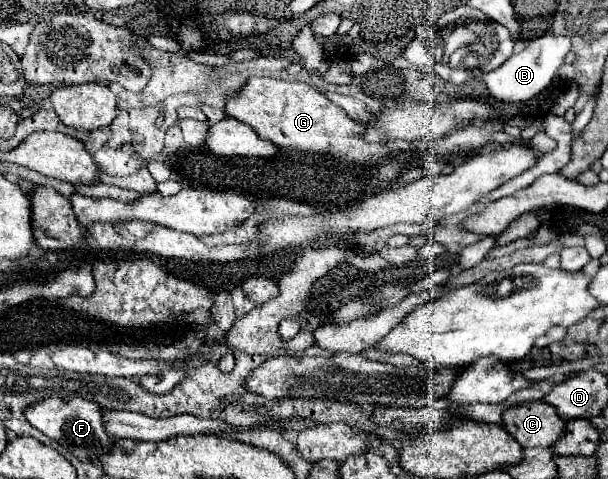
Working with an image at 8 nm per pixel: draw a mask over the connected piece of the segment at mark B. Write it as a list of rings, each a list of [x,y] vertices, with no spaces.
[[[547,32],[539,38],[533,38],[519,54],[513,54],[497,70],[483,76],[489,94],[501,102],[527,102],[535,98],[539,92],[543,92],[553,82],[569,50],[571,50],[571,40],[567,36]]]

